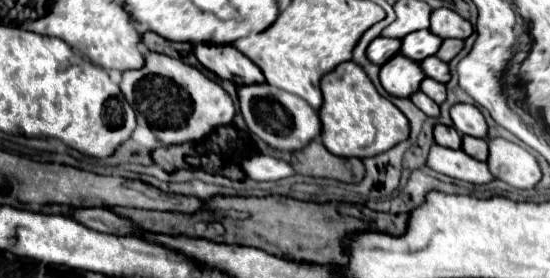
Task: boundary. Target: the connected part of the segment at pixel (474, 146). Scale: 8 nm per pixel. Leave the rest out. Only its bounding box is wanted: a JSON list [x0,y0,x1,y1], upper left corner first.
[463,136,489,162]

